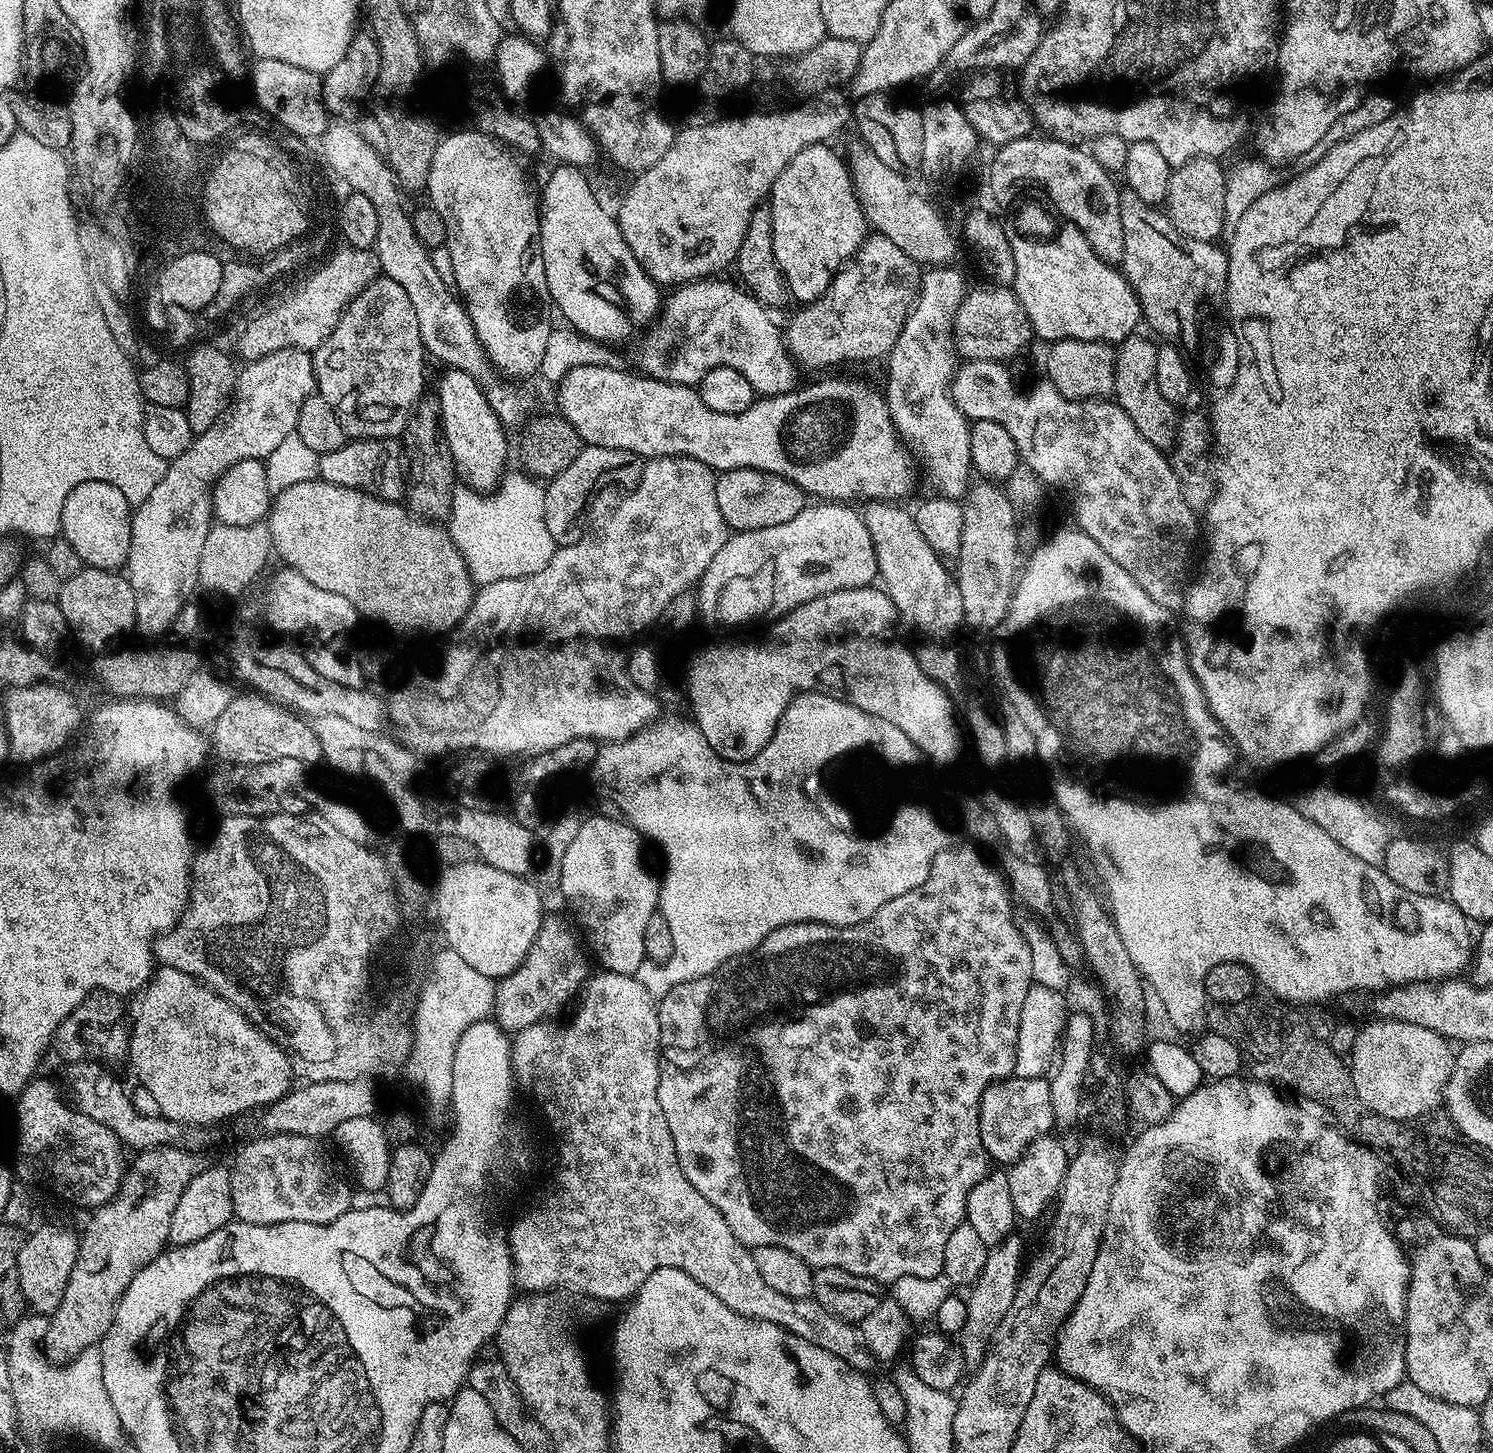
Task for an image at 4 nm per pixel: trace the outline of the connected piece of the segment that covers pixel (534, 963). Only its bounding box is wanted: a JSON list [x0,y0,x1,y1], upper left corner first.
[494,915,589,1034]

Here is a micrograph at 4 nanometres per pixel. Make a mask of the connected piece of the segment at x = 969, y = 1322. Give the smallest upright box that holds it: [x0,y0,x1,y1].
[958,1234,1024,1372]

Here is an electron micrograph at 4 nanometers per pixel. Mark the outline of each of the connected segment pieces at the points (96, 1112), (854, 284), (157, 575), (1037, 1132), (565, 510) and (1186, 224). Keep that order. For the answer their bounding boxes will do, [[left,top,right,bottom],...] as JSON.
[[64,1062,182,1154],[786,234,921,368],[126,348,316,636],[980,1075,1055,1166],[544,444,645,546],[1163,156,1226,244]]

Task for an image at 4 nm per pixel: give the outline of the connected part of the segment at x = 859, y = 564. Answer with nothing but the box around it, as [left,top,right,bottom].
[694,502,878,628]

